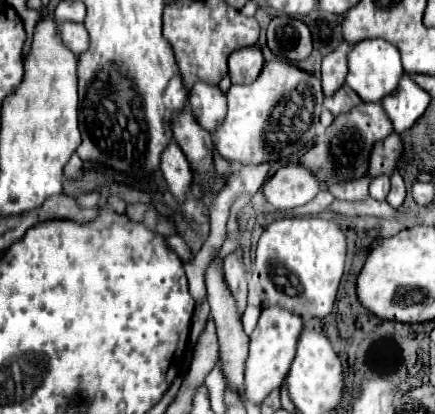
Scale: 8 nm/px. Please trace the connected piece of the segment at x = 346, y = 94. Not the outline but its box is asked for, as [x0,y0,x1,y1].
[323,85,361,115]

